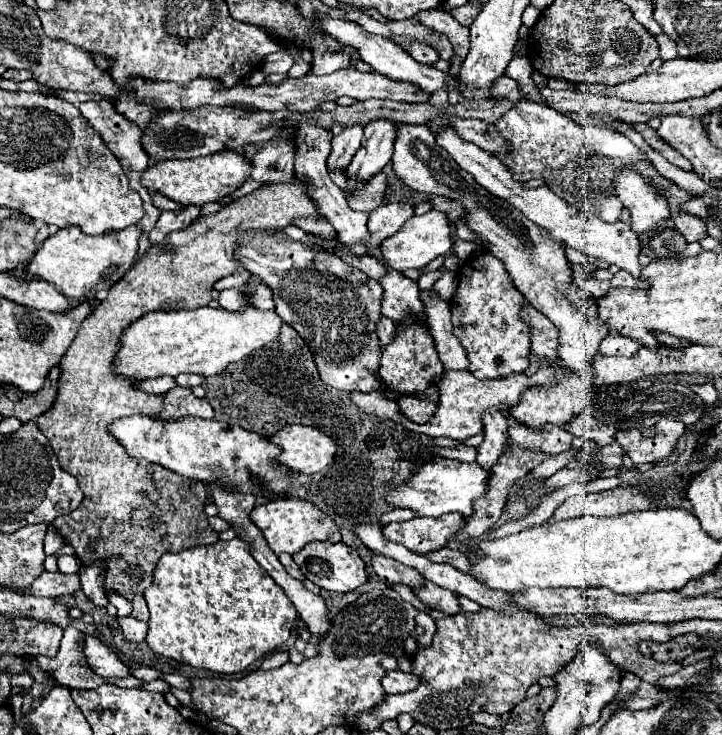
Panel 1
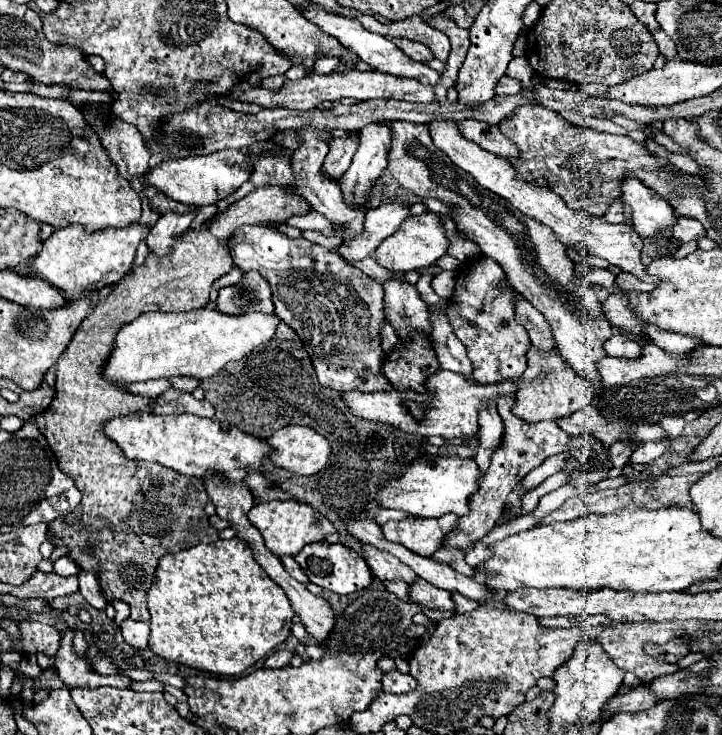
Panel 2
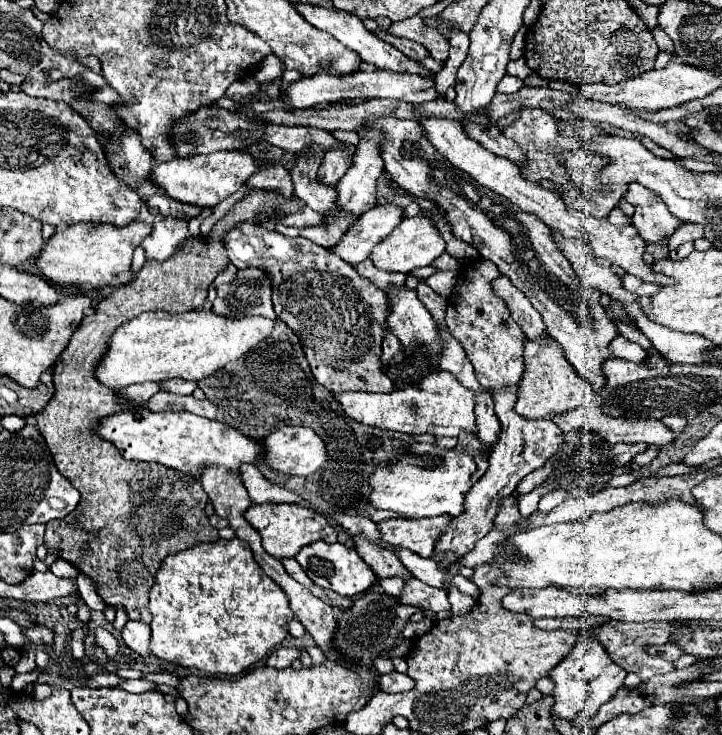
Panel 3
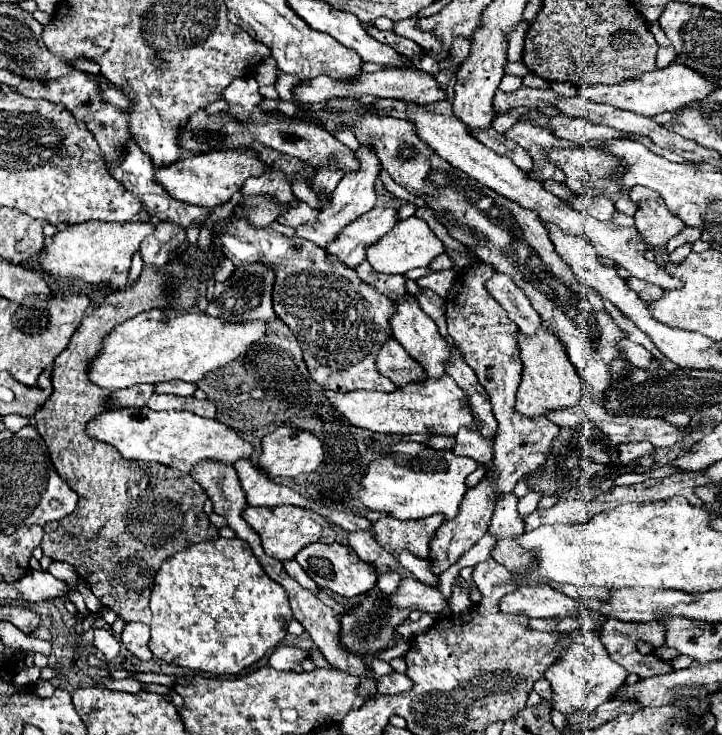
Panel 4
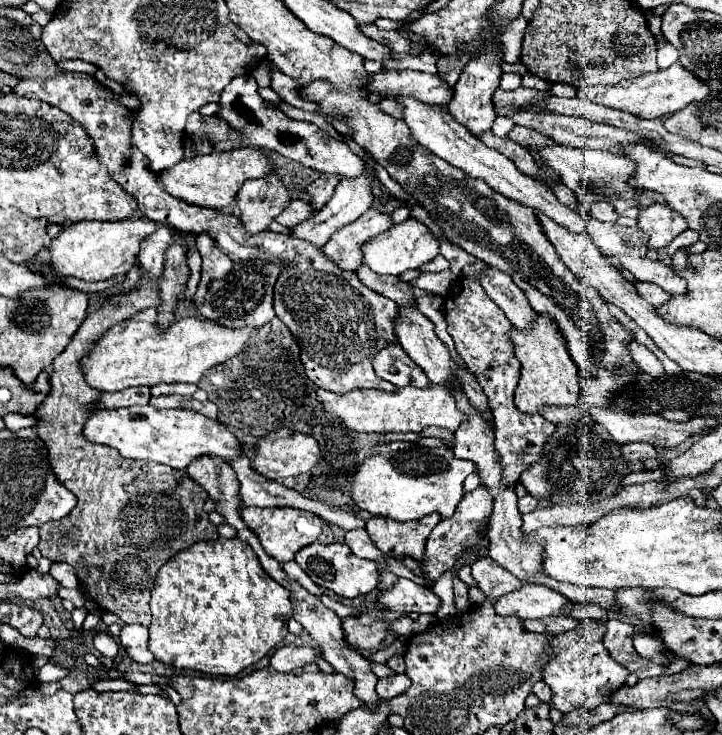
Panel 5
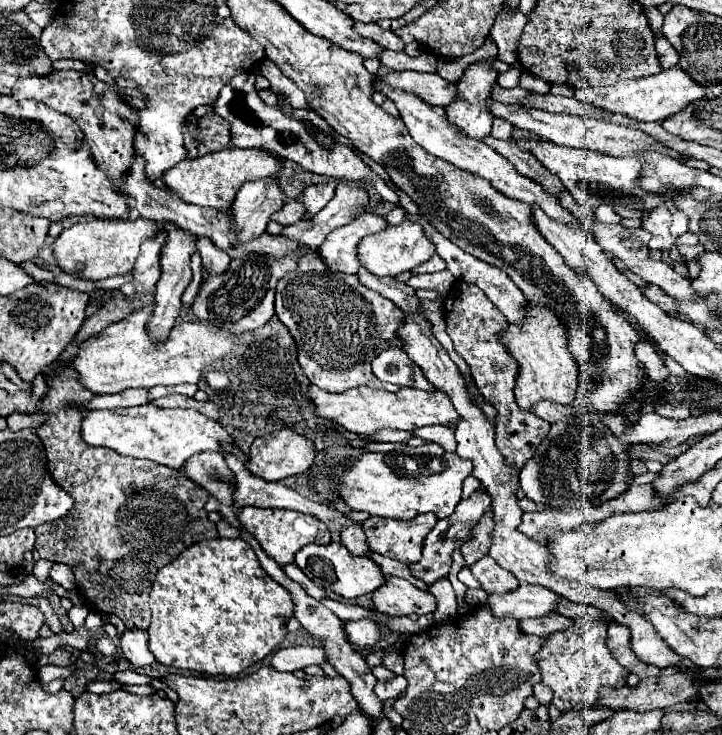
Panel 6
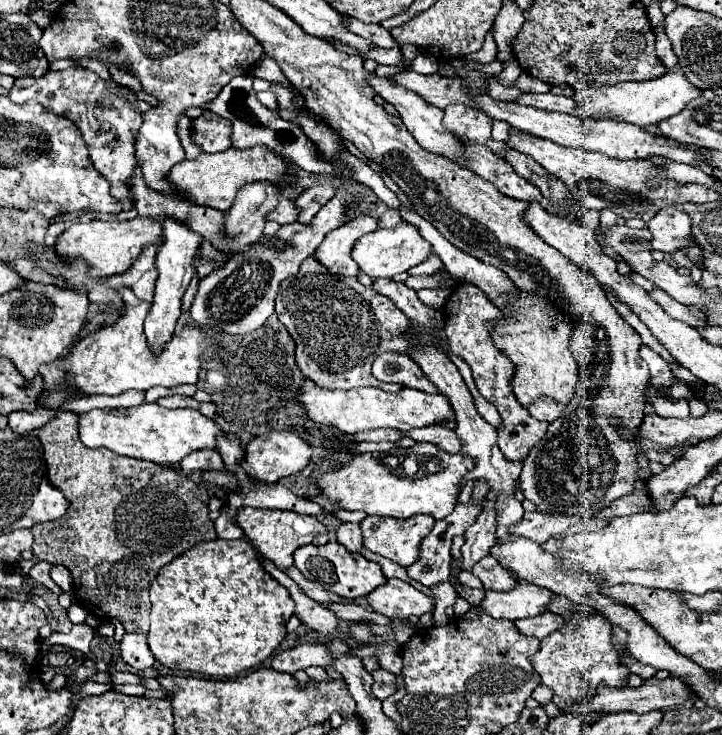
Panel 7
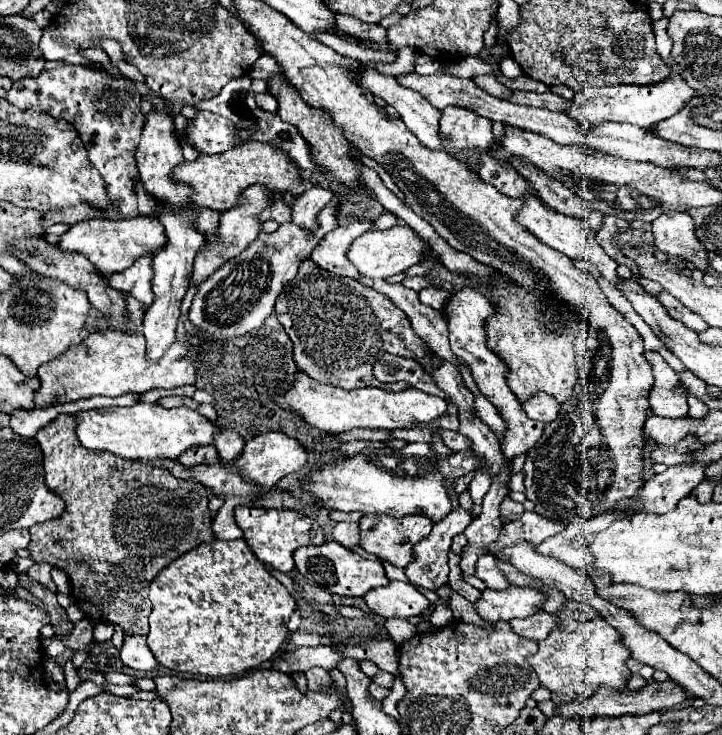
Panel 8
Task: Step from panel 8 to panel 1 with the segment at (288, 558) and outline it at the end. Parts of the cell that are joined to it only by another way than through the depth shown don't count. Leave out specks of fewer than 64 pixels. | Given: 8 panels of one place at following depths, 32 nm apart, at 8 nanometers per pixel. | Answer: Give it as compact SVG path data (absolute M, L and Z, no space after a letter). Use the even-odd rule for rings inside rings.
M288 496L288 498L270 500L270 502L254 508L250 518L262 530L264 538L268 540L268 546L276 554L280 554L280 552L294 554L304 544L314 542L314 540L326 540L326 542L340 542L342 540L342 534L340 534L336 522L328 514L324 514L320 508L316 508L316 504L312 504L310 500L302 500L302 498Z

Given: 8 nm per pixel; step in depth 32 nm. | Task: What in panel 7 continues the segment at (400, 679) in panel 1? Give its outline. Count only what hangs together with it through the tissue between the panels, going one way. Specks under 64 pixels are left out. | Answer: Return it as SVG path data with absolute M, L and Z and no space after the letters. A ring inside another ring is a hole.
M376 682L374 686L372 686L372 692L374 692L374 696L378 698L378 700L386 700L388 696L392 696L394 692L396 692L396 684L380 684L380 682Z

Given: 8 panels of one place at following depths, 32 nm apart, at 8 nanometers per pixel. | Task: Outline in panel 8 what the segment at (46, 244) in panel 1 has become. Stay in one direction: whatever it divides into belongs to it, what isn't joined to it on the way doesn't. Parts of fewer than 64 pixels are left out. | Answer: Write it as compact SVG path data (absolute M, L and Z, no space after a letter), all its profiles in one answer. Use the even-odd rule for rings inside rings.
M136 216L132 220L104 220L104 218L90 218L84 222L76 222L62 234L58 248L62 252L80 252L88 258L100 276L110 276L114 272L124 272L130 268L136 258L144 256L148 250L158 252L166 244L164 226L156 216Z

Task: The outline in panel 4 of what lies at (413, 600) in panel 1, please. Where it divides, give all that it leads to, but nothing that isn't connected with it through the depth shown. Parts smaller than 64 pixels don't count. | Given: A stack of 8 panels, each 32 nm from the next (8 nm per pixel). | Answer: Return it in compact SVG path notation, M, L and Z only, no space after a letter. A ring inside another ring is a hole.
M388 573L379 576L377 586L383 594L389 595L395 592L400 585L401 576L397 573Z

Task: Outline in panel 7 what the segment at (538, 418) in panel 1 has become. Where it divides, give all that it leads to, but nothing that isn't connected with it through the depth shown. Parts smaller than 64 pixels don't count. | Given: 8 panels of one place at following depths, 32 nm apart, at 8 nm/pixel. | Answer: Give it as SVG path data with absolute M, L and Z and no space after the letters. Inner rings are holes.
M520 292L520 300L514 302L514 318L502 318L492 332L494 344L516 364L516 376L512 388L516 400L528 408L540 396L548 396L560 404L568 404L574 398L578 386L578 364L570 352L570 320L550 302L538 296Z

